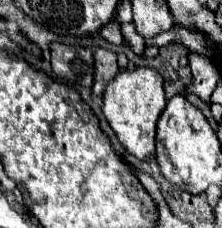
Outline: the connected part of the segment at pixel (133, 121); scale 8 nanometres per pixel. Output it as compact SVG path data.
M138 67L134 71L120 71L114 81L106 87L104 93L104 117L110 123L112 131L116 133L120 145L130 151L138 159L148 159L154 155L154 137L156 137L156 123L160 113L166 107L162 77L158 71L148 67Z

